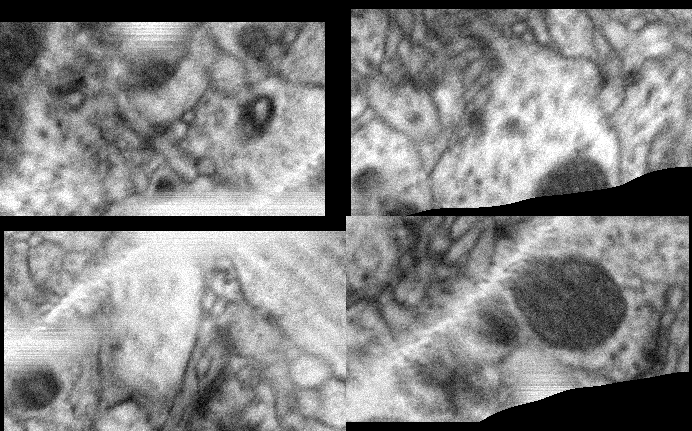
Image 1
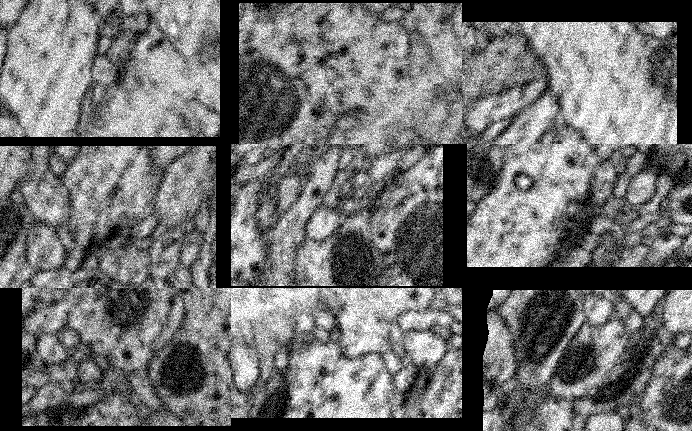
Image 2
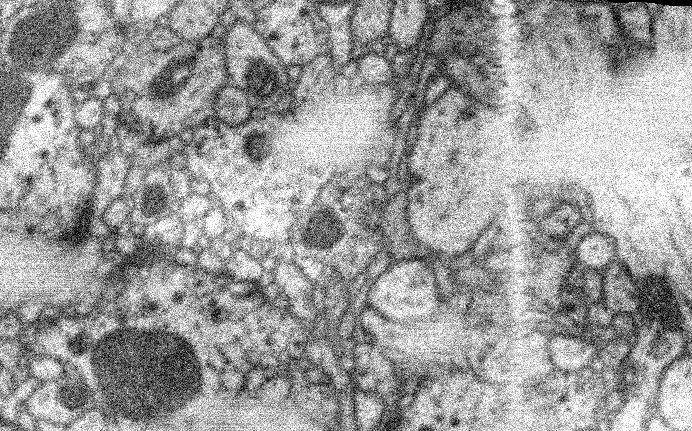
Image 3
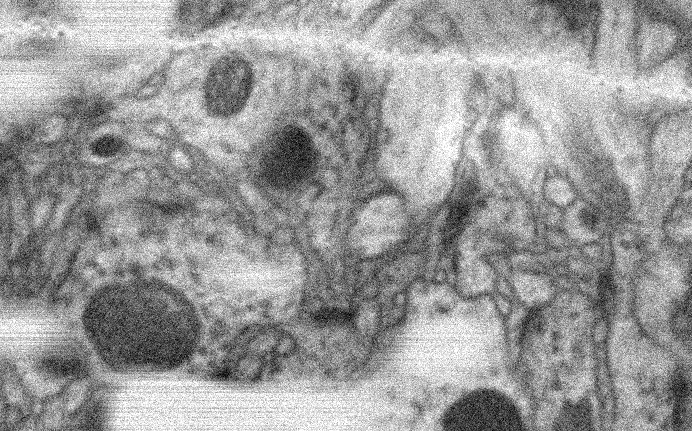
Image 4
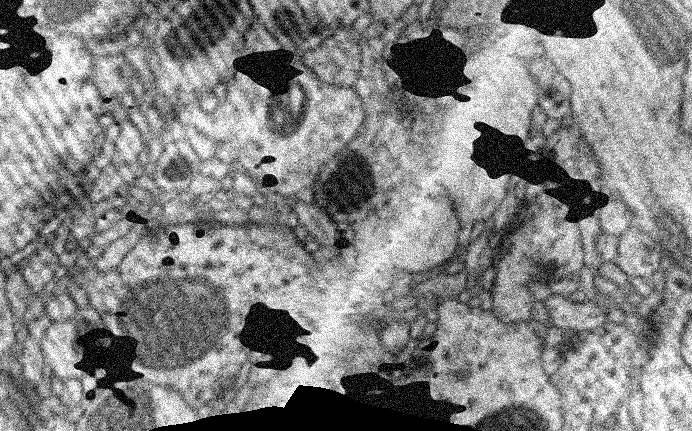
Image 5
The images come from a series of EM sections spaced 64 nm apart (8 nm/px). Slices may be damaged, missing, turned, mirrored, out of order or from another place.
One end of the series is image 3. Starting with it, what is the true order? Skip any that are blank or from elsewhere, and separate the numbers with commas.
3, 1, 5, 4, 2

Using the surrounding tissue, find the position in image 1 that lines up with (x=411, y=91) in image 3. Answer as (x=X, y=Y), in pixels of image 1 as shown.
(x=88, y=245)

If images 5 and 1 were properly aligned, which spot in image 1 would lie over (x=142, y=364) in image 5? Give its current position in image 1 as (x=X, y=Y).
(x=554, y=347)

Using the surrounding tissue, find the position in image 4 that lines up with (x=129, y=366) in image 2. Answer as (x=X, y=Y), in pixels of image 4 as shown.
(x=223, y=156)

